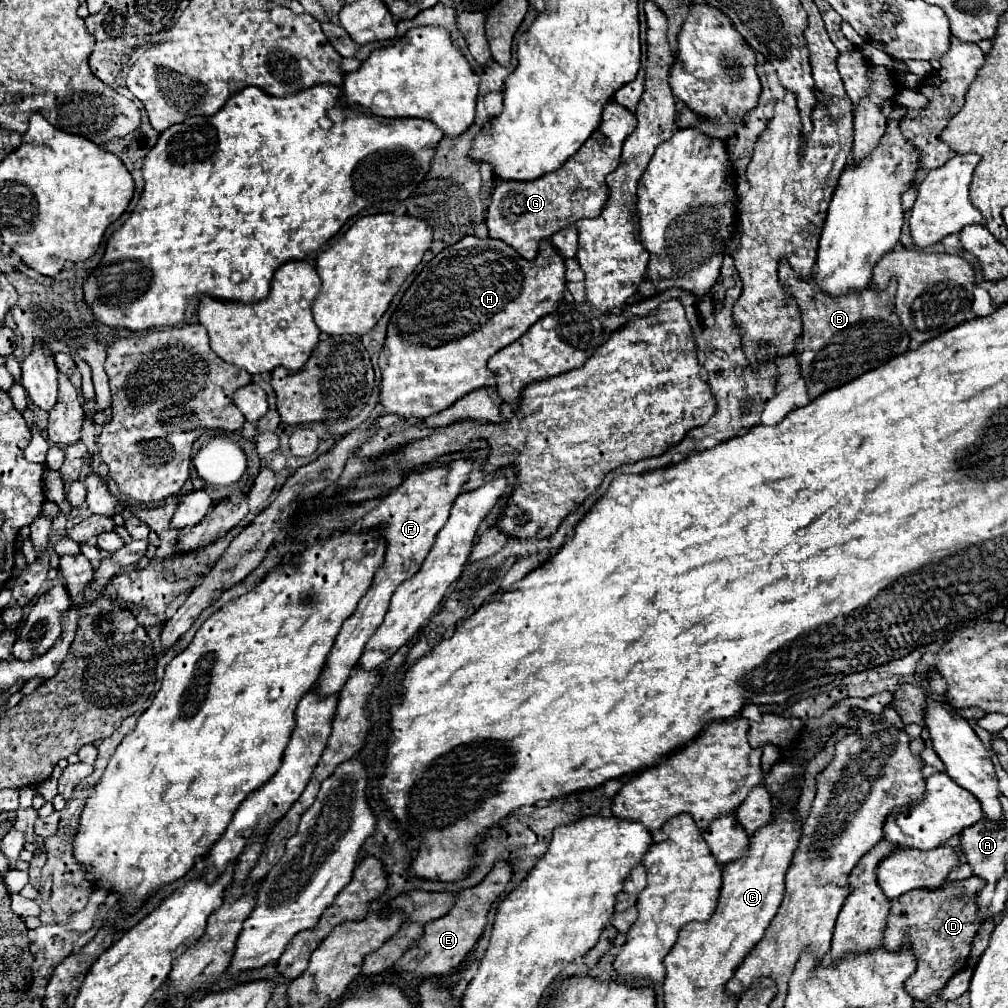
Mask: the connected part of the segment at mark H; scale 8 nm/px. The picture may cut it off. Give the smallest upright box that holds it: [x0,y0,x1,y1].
[380,237,566,419]

